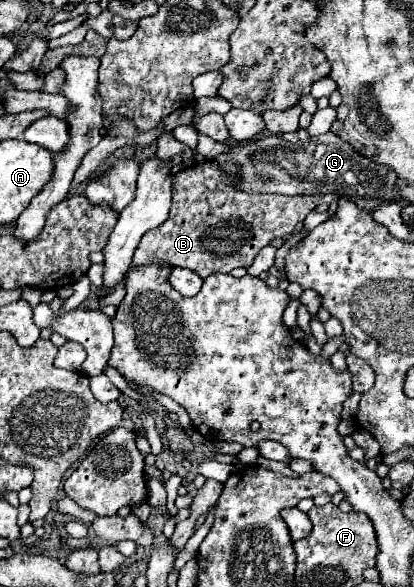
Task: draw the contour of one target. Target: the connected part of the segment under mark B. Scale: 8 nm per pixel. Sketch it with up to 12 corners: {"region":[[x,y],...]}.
{"region":[[215,161],[173,175],[133,263],[251,267],[317,195],[249,195]]}

